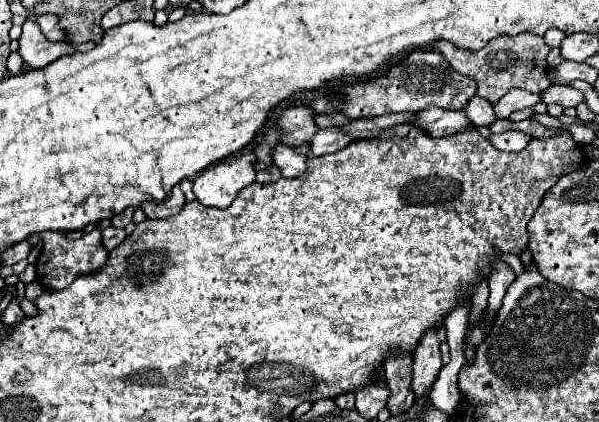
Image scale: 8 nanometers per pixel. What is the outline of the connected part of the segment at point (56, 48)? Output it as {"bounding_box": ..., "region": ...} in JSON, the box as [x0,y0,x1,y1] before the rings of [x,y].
{"bounding_box":[20,20,76,68],"region":[[[26,20],[22,26],[22,36],[20,36],[20,56],[30,68],[42,68],[54,62],[60,56],[72,54],[76,48],[68,42],[48,42],[42,34],[40,28],[34,20]]]}

